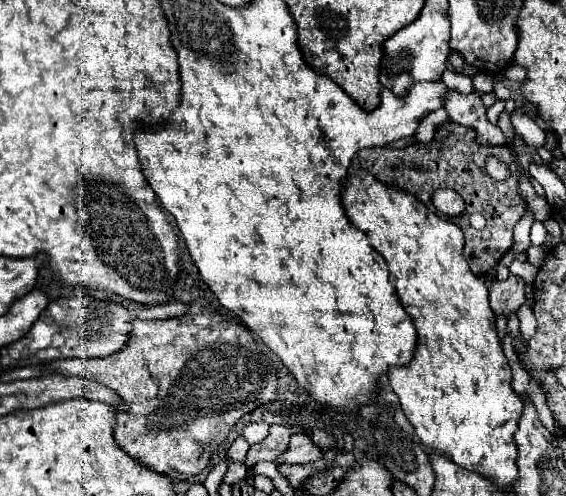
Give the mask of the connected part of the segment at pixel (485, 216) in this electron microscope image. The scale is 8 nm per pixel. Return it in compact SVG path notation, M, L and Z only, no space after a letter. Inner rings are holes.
M443 123L435 129L435 137L431 143L413 143L403 149L391 149L391 147L371 147L361 149L357 153L359 163L365 171L373 173L377 179L397 185L399 189L405 189L413 193L419 201L423 201L431 211L435 211L431 203L431 193L441 187L449 187L453 191L459 191L467 207L467 221L453 219L465 233L465 259L475 275L485 275L489 269L493 269L501 257L513 247L513 227L525 213L525 205L517 191L517 179L519 179L519 167L517 157L503 145L503 147L479 147L475 143L475 133L467 131L465 127L459 127L457 123ZM489 155L499 157L511 167L511 177L507 181L495 181L485 171L485 159Z

